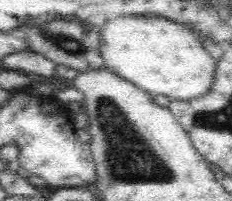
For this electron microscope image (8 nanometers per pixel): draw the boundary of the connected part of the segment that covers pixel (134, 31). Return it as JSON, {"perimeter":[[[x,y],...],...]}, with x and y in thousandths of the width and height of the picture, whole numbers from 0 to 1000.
{"perimeter":[[[517,80],[431,149],[431,284],[448,328],[638,473],[810,502],[905,453],[931,299],[879,244],[836,154],[690,80]]]}

